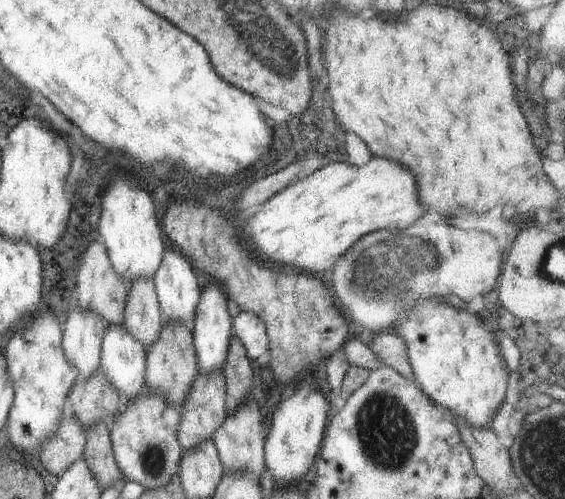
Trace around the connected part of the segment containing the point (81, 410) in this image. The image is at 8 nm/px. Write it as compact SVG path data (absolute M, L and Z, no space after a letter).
M98 368L90 378L76 380L68 392L64 416L76 418L82 428L96 422L110 422L121 408L118 390L108 382L104 372Z

